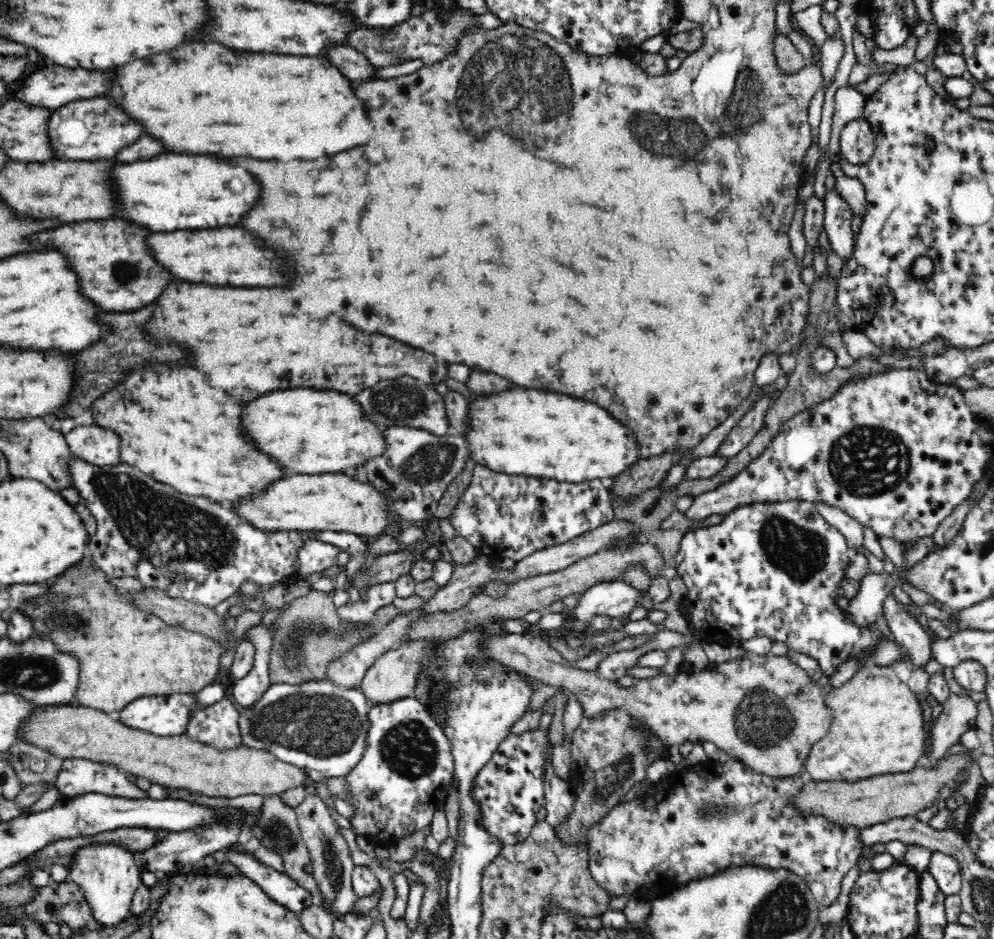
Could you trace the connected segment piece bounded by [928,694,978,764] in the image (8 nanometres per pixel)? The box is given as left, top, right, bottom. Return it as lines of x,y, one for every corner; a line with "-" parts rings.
950,694
942,704
944,712
938,716
932,732
930,732
930,760
936,764
944,760
948,750
960,742
962,734
968,730
976,730
978,724
978,706
970,696
954,696

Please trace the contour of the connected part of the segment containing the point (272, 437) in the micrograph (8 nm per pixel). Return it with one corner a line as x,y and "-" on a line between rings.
310,388
268,392
266,396
260,396
252,402
248,402
242,412
242,426
244,426
246,438
250,442
254,442
260,452
278,460
278,464
286,476
344,474
346,468
354,468
372,456
380,456
384,452
384,444
386,444
380,434
382,428
368,422
362,416
360,406
348,394
322,392
322,390
310,390

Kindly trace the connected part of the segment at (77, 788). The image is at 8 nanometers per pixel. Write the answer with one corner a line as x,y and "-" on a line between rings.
64,758
54,784
62,794
62,800
84,796
90,792
120,796
126,800
146,800
148,792
138,790
124,770
112,764
92,762
88,758

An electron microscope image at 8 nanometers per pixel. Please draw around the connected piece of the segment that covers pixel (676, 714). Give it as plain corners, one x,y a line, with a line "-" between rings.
522,632
522,634
506,634
506,636
494,636
494,638
490,638
488,642
486,642
486,650
488,650
488,656
492,656
496,662
500,662
502,666
508,666
508,668
512,668
512,670
516,670
518,674
528,674
528,676
532,676
532,678
536,678
536,680
540,680
542,684
548,684
548,686
562,686
564,690
568,690
570,692
570,696
582,706
582,710
584,710
584,718
586,716
596,716
596,714
600,714
600,712
604,712
604,710
612,710
612,708
620,708
620,706
624,706
632,716
636,716
638,720
642,720
654,734
656,734
656,738
658,740
662,740
666,746
674,746
674,744
684,744
684,742
714,742
720,750
724,750
732,760
740,760
744,766
748,766
752,772
758,772
758,774
768,774
768,776
774,776
774,778
796,778
796,776
800,776
800,770
802,768
806,768
806,760
808,760
808,756
810,756
810,750
814,748
814,744
818,742
818,740
822,740
828,732
830,732
830,726
834,724
834,710
830,708
830,704
826,704
826,698
828,698
828,694
824,694
824,688
820,688
818,686
818,682
814,682
810,676
808,676
808,672
804,672
798,664
796,664
796,658
792,660
792,658
788,658
788,654
784,654
784,650
780,650
780,648
776,648
776,650
770,650
770,654
766,654
766,656
760,656
760,654
752,654
752,652
748,652
742,660
734,660
734,662
726,662
726,664
718,664
718,670
712,670
712,672
698,672
698,670
694,670
692,674
668,674
668,676
656,676
656,678
646,678
646,680
638,680
636,684
632,684
632,688
622,688
622,686
618,686
616,682
610,682
610,680
606,680
606,678
600,678
596,672
588,672
588,670
580,670
580,668
574,668
574,666
570,666
556,650
552,650
550,646
548,646
548,642
544,642
542,638
532,638
532,636
528,636
526,632

